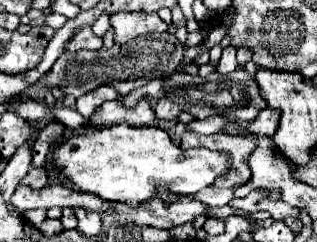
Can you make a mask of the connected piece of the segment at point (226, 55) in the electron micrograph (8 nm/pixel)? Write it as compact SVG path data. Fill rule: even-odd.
M227 46L227 48L223 50L223 56L221 56L219 64L217 64L217 72L219 72L219 74L231 74L235 68L237 68L235 48L233 48L233 46Z

